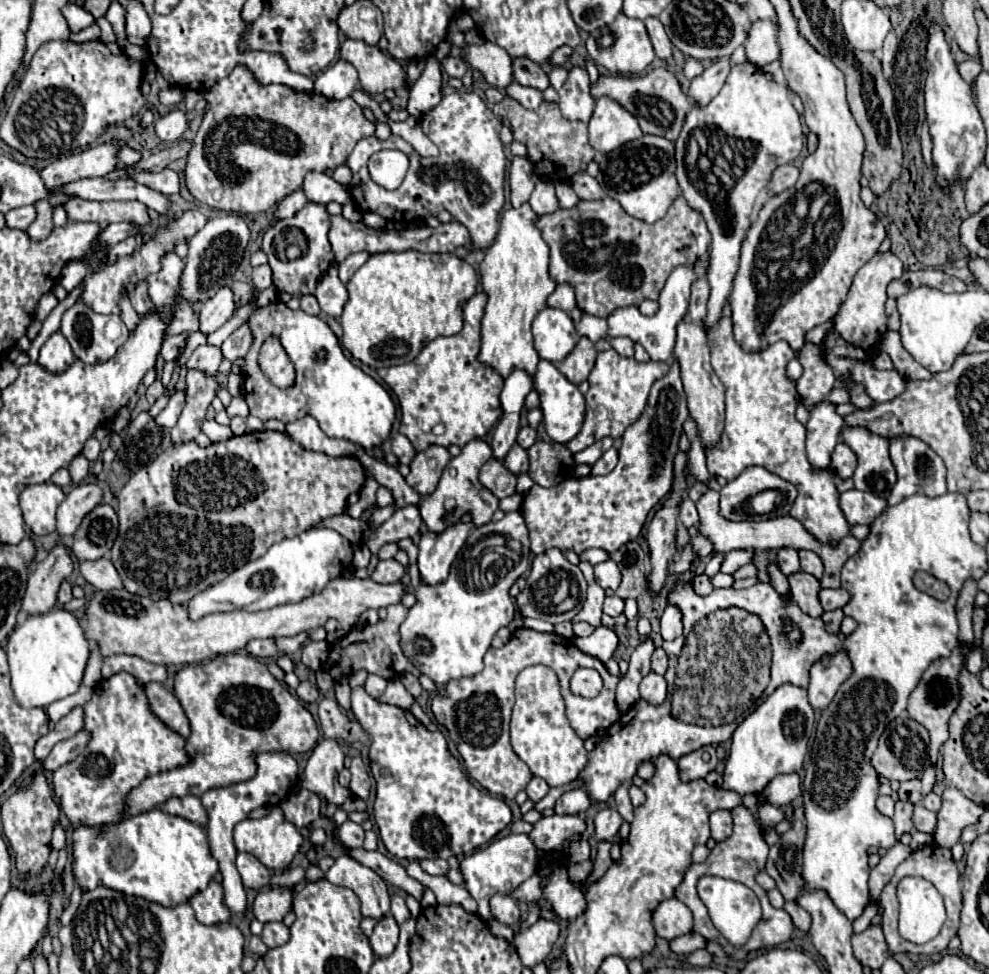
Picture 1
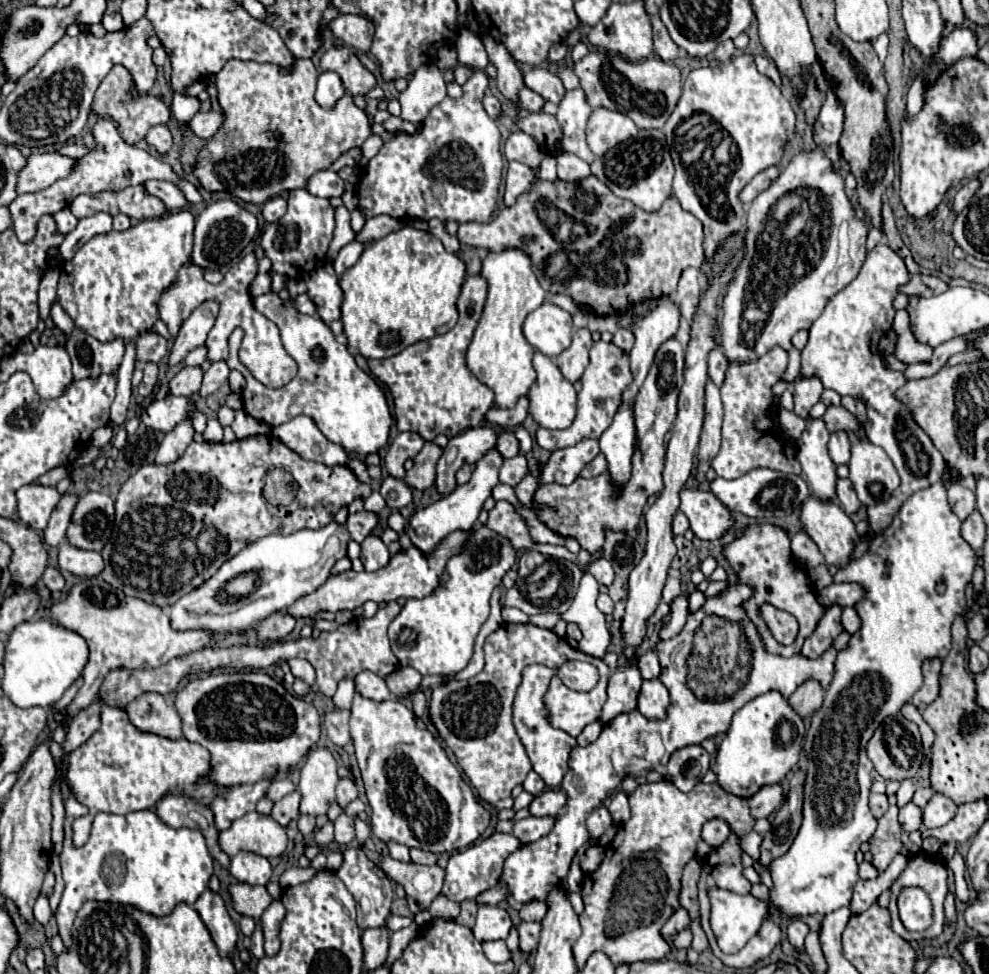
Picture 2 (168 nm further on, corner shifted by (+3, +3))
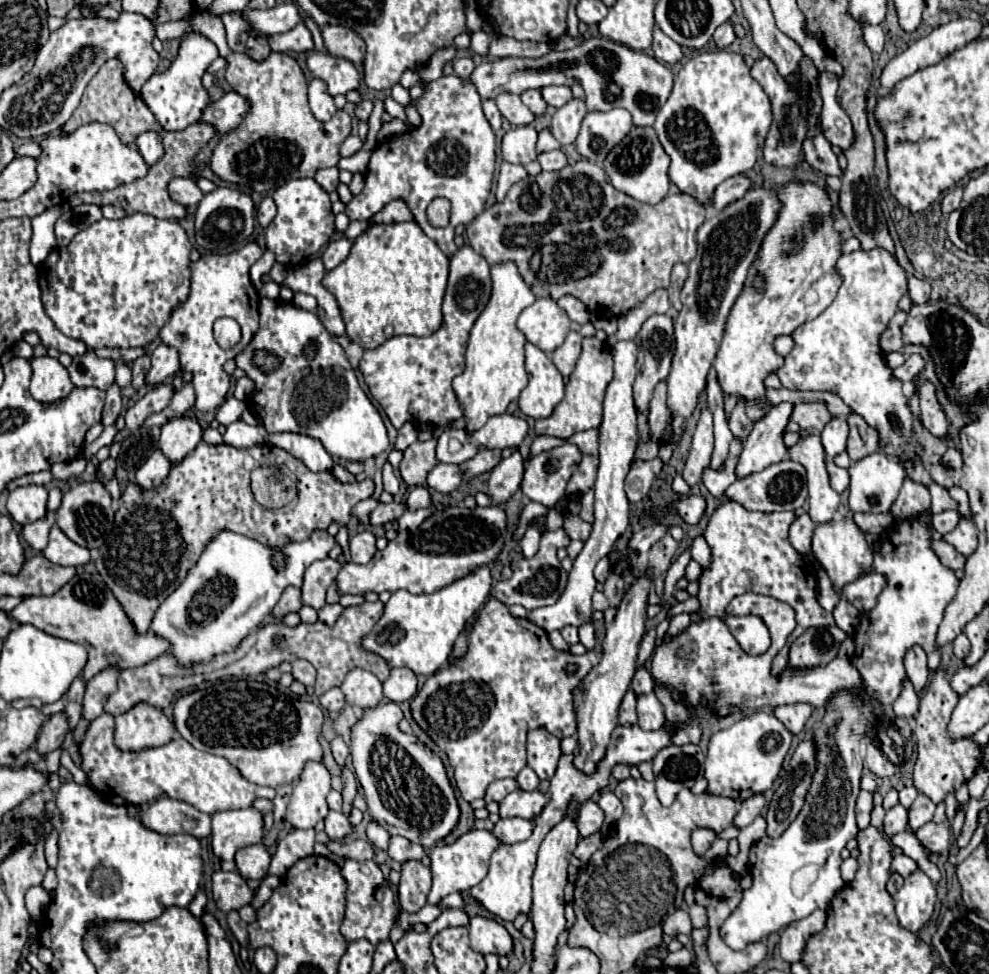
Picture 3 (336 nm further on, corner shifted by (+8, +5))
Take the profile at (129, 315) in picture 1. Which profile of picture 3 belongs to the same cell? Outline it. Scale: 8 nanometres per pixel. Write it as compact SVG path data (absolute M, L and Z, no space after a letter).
M113 383L113 385L107 389L107 401L105 401L105 409L103 409L103 419L101 419L101 423L103 423L105 427L113 425L115 419L119 417L119 413L121 413L121 389L119 389L119 385Z

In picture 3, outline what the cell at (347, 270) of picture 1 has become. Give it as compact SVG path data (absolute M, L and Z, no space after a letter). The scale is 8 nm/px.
M345 237L331 241L331 243L325 247L323 255L321 255L321 259L323 259L323 263L325 263L325 269L331 271L331 269L335 269L339 263L343 263L343 261L349 257L351 245L353 245L353 243L351 243L349 239L345 239Z

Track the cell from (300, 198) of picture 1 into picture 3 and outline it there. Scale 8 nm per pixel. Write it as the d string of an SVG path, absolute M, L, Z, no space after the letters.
M267 195L267 197L261 201L259 209L257 209L257 221L261 223L261 227L267 227L267 225L273 221L275 213L277 213L275 201L273 201L273 197L271 197L271 195Z

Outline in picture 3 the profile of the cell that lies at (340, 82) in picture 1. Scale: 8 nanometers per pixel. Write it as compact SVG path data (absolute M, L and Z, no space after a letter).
M311 79L311 83L309 83L309 107L319 121L329 121L337 113L333 97L327 93L327 85L323 85L323 81Z

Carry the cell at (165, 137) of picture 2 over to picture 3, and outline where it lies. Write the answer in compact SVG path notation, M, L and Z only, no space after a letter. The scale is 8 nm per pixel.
M147 131L137 137L137 147L147 165L153 165L157 159L163 157L163 139L155 131Z

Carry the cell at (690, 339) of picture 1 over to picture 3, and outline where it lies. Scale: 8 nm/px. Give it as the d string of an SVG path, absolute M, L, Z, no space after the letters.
M705 407L701 411L701 419L693 433L693 445L683 469L683 479L691 487L701 481L701 473L709 465L711 453L713 453L713 417L711 411Z

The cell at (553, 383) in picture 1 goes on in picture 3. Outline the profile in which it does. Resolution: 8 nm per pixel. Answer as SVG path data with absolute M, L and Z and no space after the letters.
M525 345L525 367L529 373L529 385L521 391L519 409L533 419L551 417L555 405L565 397L563 377L551 359L535 345Z

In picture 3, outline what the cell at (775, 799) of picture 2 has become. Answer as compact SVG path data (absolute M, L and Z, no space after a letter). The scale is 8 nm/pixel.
M753 795L753 797L745 799L745 801L743 801L743 807L741 807L741 811L735 815L735 821L733 821L733 823L735 823L739 829L743 829L743 827L749 825L757 815L761 815L763 807L765 807L765 797L763 797L763 795Z

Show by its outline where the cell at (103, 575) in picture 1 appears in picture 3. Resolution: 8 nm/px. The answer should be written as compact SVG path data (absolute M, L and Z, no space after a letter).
M57 525L51 529L49 545L43 551L43 555L51 563L63 565L63 567L79 567L79 565L89 563L89 551L85 547L73 543Z

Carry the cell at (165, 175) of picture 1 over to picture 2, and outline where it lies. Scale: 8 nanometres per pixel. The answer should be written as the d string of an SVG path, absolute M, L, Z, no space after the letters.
M98 119L96 125L92 127L92 137L94 137L96 147L88 155L76 159L76 165L68 177L58 179L48 189L42 189L38 193L20 195L8 205L10 217L12 217L12 227L22 243L28 243L28 239L32 239L32 231L36 231L36 219L40 219L46 213L52 215L52 213L68 207L72 203L72 199L78 195L92 195L92 193L100 193L100 191L120 191L128 185L142 185L150 179L160 179L160 181L176 183L184 191L184 195L190 203L204 201L198 187L192 185L190 181L178 179L174 175L174 171L170 169L170 165L166 165L162 159L158 159L158 157L150 155L148 151L142 151L134 145L128 145L116 131L112 119Z

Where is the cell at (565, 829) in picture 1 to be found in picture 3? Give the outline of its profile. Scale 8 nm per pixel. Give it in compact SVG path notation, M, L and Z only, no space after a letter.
M501 819L495 829L493 835L503 841L503 843L517 843L517 841L525 841L527 837L531 837L531 819Z

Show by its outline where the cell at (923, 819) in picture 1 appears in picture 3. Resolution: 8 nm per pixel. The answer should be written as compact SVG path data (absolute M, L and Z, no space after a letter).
M897 803L895 807L891 807L887 811L885 821L883 821L883 829L889 837L907 829L907 809L901 803Z

